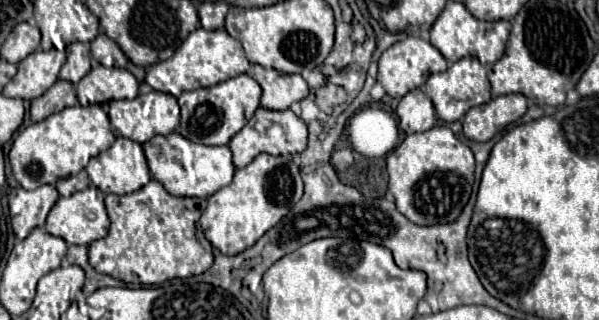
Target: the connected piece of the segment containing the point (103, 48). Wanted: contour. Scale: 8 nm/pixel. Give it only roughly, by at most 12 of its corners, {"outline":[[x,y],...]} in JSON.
{"outline":[[103,32],[91,42],[91,56],[108,68],[124,68],[127,58]]}

